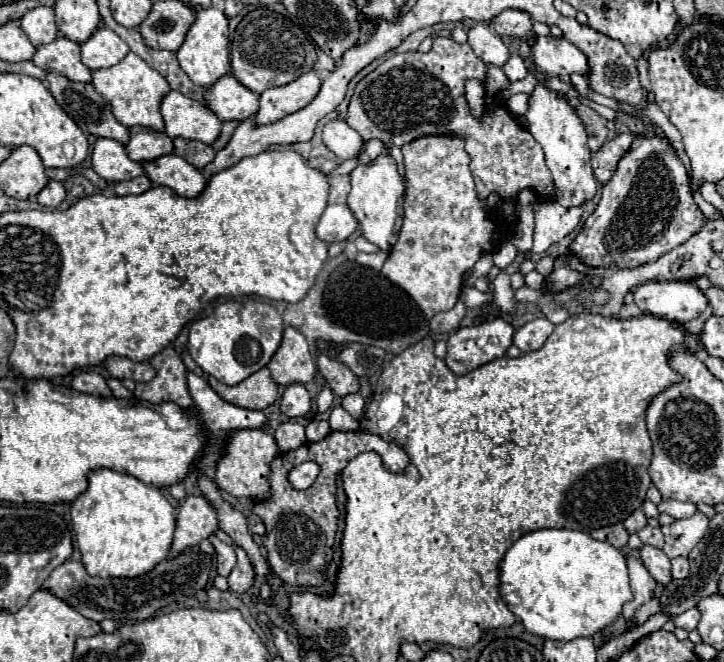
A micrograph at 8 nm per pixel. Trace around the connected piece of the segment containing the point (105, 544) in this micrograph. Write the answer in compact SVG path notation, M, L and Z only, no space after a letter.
M105 468L89 474L89 488L71 504L71 520L79 552L83 556L81 560L87 572L99 578L137 578L153 570L167 558L175 534L175 508L157 488L143 484L135 476Z

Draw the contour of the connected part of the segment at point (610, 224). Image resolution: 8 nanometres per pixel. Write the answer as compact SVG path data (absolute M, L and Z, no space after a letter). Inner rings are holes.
M641 136L619 160L613 178L603 186L603 196L595 212L585 220L581 232L571 242L569 254L577 256L591 268L635 268L645 262L655 262L659 256L689 240L689 236L693 236L693 232L699 232L703 226L705 216L691 196L687 170L669 140L657 136Z

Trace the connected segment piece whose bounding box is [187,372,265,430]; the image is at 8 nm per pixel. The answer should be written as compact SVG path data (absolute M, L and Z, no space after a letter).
M187 372L189 394L199 410L207 430L241 430L241 428L263 428L265 414L259 410L247 410L233 406L217 396L205 378L195 372Z

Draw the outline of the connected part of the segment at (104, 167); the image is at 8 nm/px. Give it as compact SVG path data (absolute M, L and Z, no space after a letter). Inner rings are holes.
M97 138L91 154L91 164L93 170L107 182L131 180L143 174L143 166L129 160L125 148L117 140L109 138Z

